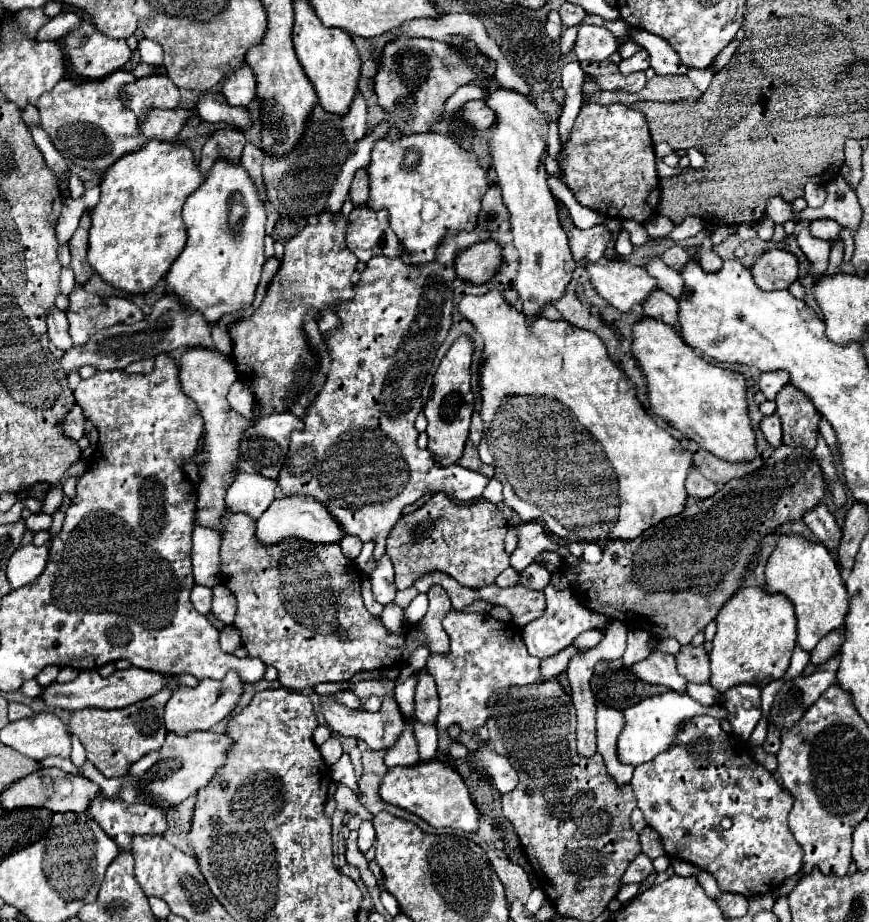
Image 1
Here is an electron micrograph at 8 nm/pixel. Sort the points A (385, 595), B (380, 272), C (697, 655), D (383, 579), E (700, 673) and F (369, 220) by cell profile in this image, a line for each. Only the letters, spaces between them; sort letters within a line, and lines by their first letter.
A D
B
C E
F

